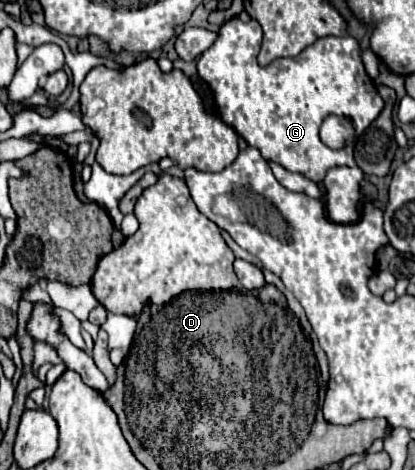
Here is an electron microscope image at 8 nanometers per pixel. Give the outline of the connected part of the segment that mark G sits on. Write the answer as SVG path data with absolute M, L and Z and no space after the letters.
M232 18L220 26L216 42L198 60L198 76L214 92L214 100L222 120L228 126L232 126L236 134L242 136L250 146L258 148L264 160L276 160L286 170L300 172L314 182L322 182L330 168L356 166L352 146L344 146L342 150L332 150L326 144L322 144L318 130L326 116L336 114L350 118L354 130L362 134L384 108L384 102L376 86L372 84L372 78L364 70L360 58L360 44L352 36L340 36L340 38L326 36L318 38L312 46L304 48L296 58L278 58L268 66L260 66L256 62L256 56L259 54L262 39L263 31L256 20L242 22L238 18Z

